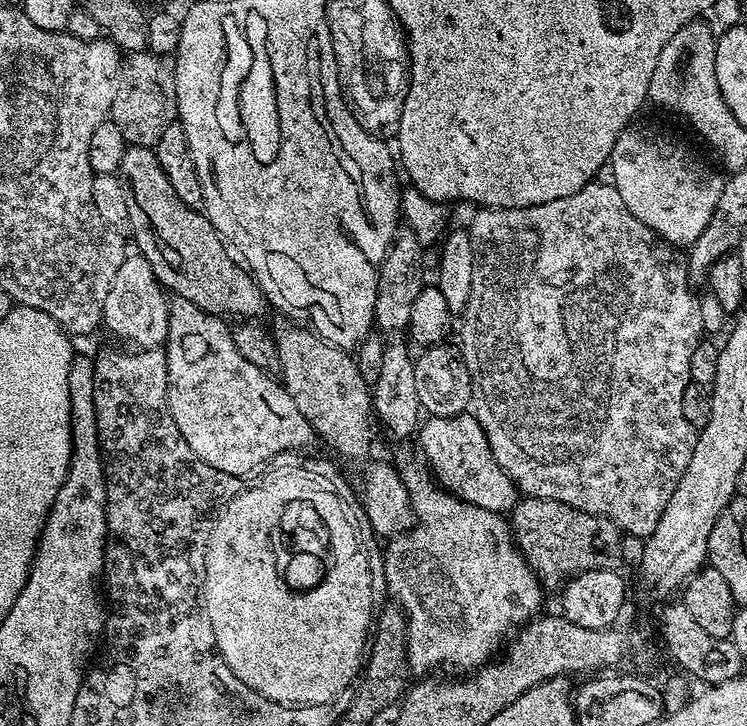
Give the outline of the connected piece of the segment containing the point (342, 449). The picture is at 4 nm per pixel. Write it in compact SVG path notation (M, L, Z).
M280 320L274 327L274 339L278 358L280 359L279 379L284 389L294 398L294 406L310 422L321 441L325 440L344 460L360 460L372 448L372 424L374 428L374 413L372 410L372 393L369 381L362 371L357 357L349 354L337 344L329 344L321 336L316 335L311 327L295 328L292 324Z

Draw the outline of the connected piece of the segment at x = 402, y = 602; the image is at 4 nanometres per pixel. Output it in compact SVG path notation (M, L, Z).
M404 464L398 468L410 496L414 523L407 532L385 543L388 545L384 548L384 584L392 595L389 597L400 605L408 619L409 669L413 673L428 674L431 668L445 664L468 674L491 661L496 651L501 651L508 631L507 636L541 611L540 603L546 592L517 547L509 521L501 513L467 504L453 496L439 487L431 471L420 464Z

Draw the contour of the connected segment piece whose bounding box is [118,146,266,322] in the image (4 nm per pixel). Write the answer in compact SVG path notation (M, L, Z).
M125 147L118 175L126 190L128 228L136 239L137 246L140 247L137 248L139 255L144 256L146 262L150 262L162 287L173 297L186 302L194 302L194 306L198 306L211 316L221 318L240 316L236 318L243 318L248 322L260 318L256 316L263 314L264 299L266 299L260 285L250 275L247 267L237 263L224 237L216 231L215 226L208 221L203 211L186 206L186 202L182 202L178 194L174 194L174 186L170 186L170 178L166 178L166 170L162 170L155 151L150 148Z

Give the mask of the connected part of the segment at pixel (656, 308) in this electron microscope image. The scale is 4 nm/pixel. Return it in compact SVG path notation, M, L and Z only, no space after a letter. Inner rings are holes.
M593 182L566 198L558 198L554 202L542 202L538 206L480 208L473 212L476 213L472 216L472 225L467 225L466 231L474 250L474 278L470 281L470 302L466 302L462 313L464 321L461 324L459 321L458 324L458 332L460 328L460 342L458 344L462 349L463 358L472 379L471 403L474 405L474 415L478 418L478 422L490 442L490 450L494 454L494 458L508 472L508 476L525 497L546 498L574 506L592 516L605 516L614 521L623 533L628 535L629 532L632 536L647 538L650 534L654 534L654 526L658 526L658 518L662 518L662 510L666 510L666 502L670 502L670 494L674 494L674 486L678 486L678 478L682 478L682 474L694 454L698 435L697 429L692 428L690 422L686 422L686 414L682 414L682 394L686 394L686 386L690 383L690 357L694 354L694 346L698 346L706 336L704 312L700 309L699 298L692 293L694 284L688 275L687 255L677 245L666 243L659 234L650 230L650 226L646 226L646 222L638 222L638 218L634 218L634 214L630 214L626 202L622 202L622 194L618 194L618 190L612 184Z

